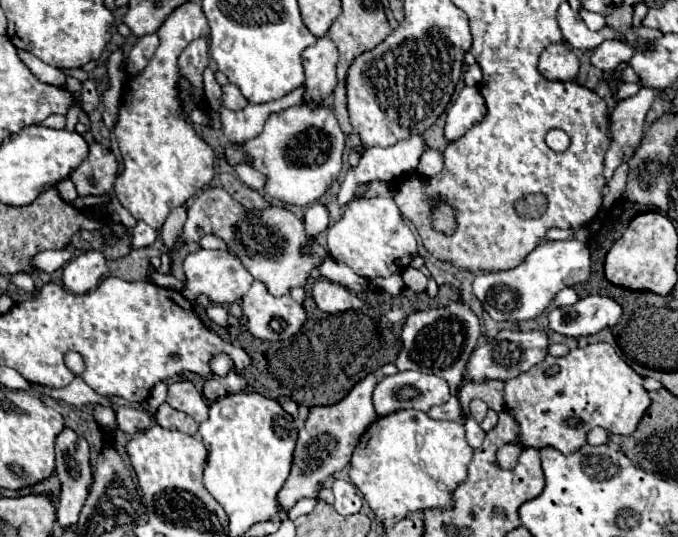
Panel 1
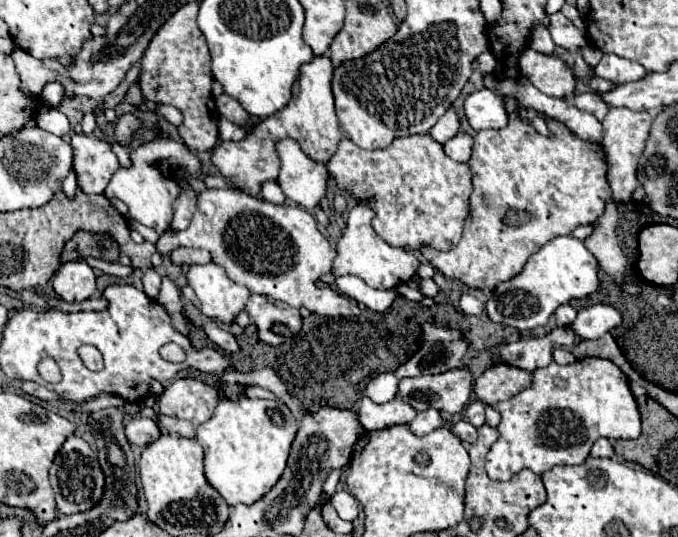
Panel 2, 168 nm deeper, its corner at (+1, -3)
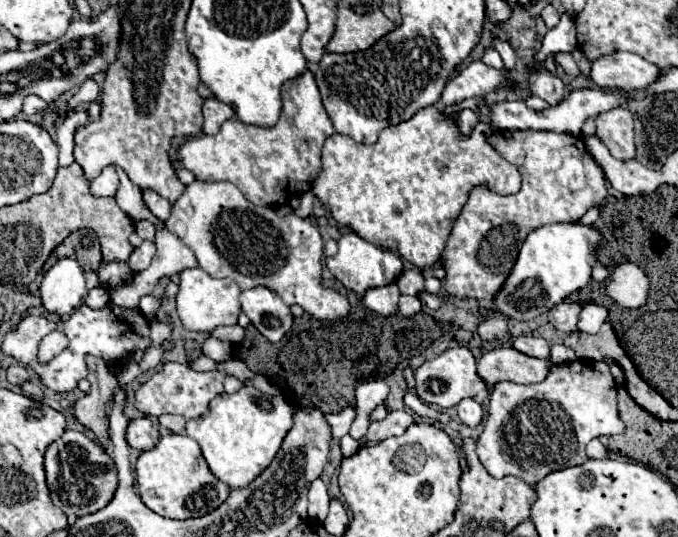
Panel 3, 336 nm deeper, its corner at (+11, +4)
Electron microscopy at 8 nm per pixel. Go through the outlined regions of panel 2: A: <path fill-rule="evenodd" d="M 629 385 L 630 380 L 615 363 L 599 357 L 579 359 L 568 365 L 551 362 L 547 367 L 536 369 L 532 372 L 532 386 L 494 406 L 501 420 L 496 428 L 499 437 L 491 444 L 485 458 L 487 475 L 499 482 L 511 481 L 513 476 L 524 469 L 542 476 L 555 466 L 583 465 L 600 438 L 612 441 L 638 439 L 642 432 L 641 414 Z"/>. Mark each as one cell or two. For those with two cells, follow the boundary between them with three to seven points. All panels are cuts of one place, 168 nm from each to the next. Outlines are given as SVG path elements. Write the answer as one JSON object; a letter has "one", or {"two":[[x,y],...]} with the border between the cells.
{"A":"one"}

